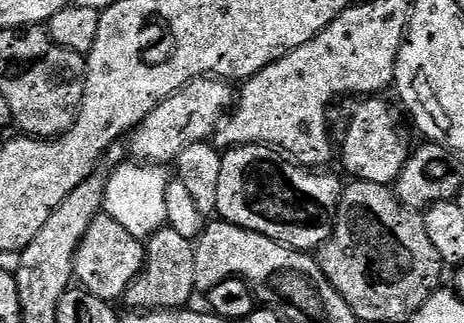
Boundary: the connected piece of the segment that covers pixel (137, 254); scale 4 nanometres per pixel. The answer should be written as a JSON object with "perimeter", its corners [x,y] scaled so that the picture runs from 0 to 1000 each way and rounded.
{"perimeter":[[[218,666],[194,690],[194,715],[185,715],[168,765],[159,808],[162,867],[170,892],[194,913],[222,932],[256,935],[310,833],[313,780],[315,759],[304,737],[280,728],[280,715],[272,715],[272,703],[241,672]]]}

